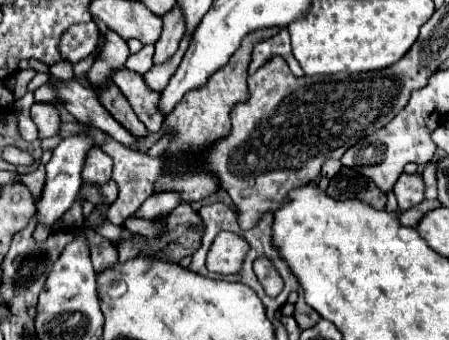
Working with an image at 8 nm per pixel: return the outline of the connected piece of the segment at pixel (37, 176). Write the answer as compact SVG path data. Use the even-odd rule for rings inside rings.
M44 152L38 170L28 172L28 174L22 174L22 176L18 178L18 182L22 182L22 184L32 192L34 200L38 200L38 194L42 194L42 186L44 186L44 182L46 182L46 170L44 170L44 164L50 160L50 154L52 154L52 152Z

